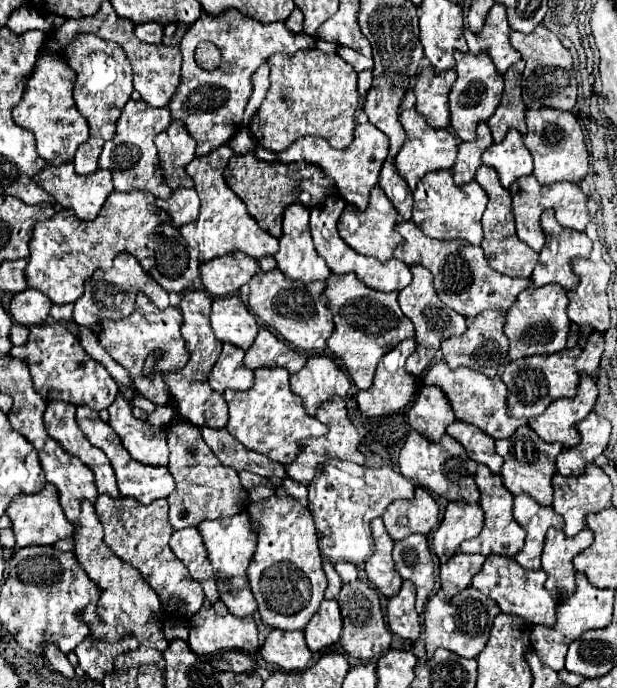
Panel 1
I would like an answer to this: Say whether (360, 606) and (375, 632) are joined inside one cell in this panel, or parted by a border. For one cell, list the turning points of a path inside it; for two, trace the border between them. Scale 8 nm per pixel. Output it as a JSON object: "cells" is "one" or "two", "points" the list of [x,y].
{"cells":"one","points":[[367,619]]}

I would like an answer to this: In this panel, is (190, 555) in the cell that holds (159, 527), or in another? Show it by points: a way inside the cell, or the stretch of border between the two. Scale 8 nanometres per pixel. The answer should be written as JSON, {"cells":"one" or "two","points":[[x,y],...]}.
{"cells":"two","points":[[174,530],[169,541],[170,548],[189,570],[191,577],[201,584],[206,600]]}

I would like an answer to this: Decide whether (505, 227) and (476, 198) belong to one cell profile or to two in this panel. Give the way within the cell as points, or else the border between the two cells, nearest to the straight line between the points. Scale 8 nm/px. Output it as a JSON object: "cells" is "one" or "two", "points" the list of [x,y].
{"cells":"two","points":[[474,182],[477,182],[485,190],[488,197],[488,203],[482,216],[484,237],[480,246]]}

